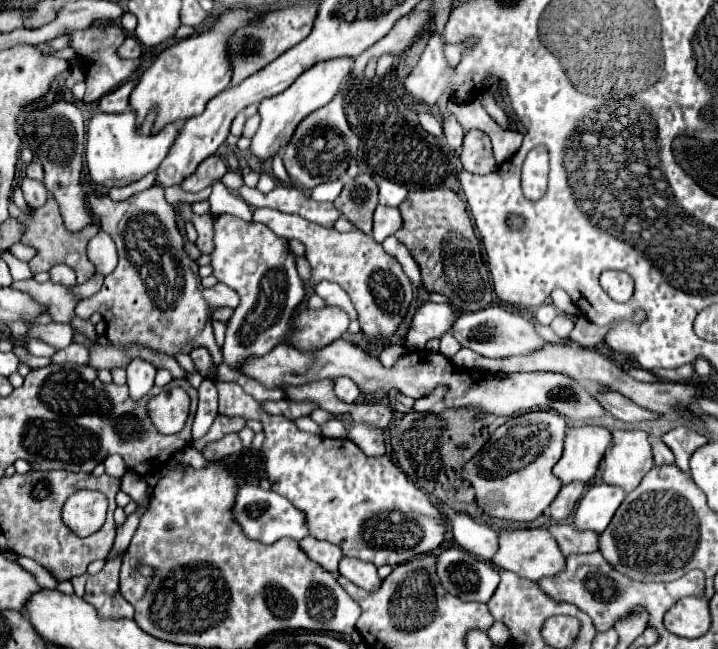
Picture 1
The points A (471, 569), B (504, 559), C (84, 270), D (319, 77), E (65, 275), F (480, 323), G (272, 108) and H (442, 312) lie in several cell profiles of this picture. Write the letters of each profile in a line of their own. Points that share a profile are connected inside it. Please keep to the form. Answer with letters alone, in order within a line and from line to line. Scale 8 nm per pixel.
A
B
C
D G
E
F
H

